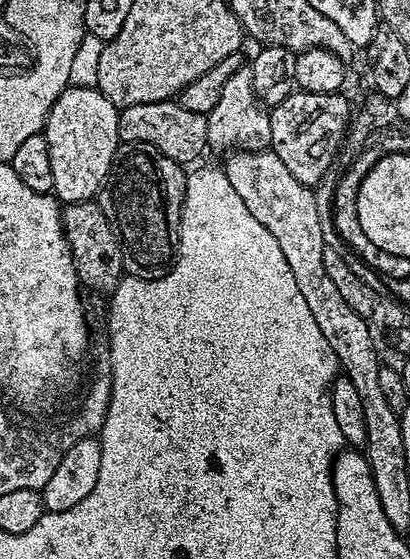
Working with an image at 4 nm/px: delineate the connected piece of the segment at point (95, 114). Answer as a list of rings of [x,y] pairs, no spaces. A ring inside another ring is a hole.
[[[69,85],[56,100],[56,104],[52,104],[46,117],[44,133],[48,140],[48,160],[52,160],[52,184],[54,185],[52,193],[59,203],[89,202],[107,185],[110,171],[114,168],[114,153],[120,145],[118,112],[118,107],[111,104],[97,88]]]

